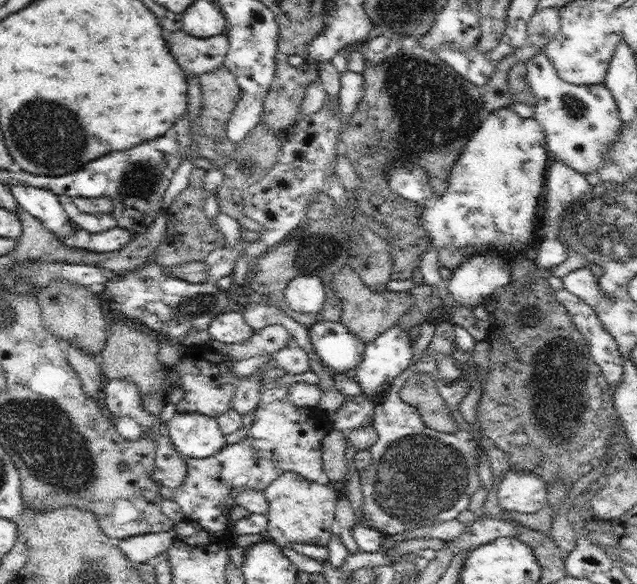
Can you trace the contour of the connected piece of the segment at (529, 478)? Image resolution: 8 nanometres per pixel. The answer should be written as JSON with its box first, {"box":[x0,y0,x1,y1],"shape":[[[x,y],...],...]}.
{"box":[497,470,547,513],"shape":[[[507,470],[497,490],[499,505],[504,510],[535,513],[547,503],[547,485],[535,472]]]}

